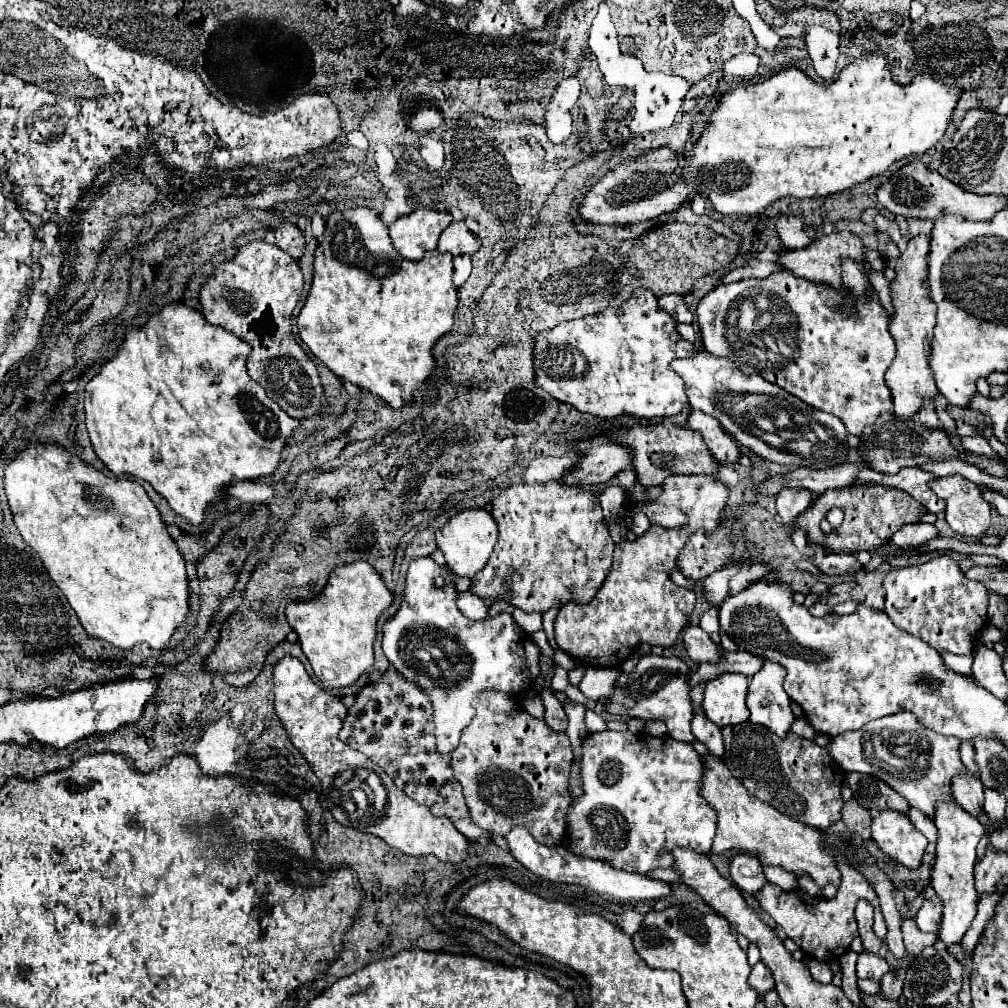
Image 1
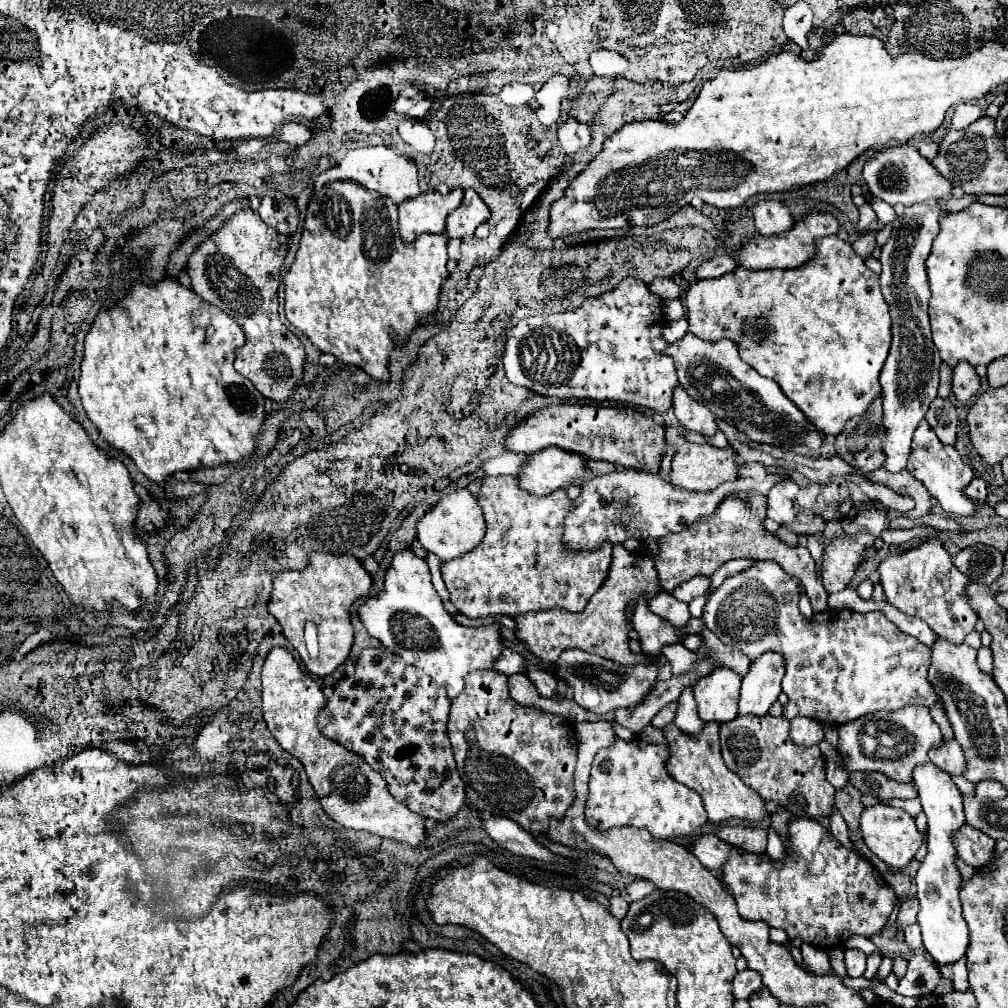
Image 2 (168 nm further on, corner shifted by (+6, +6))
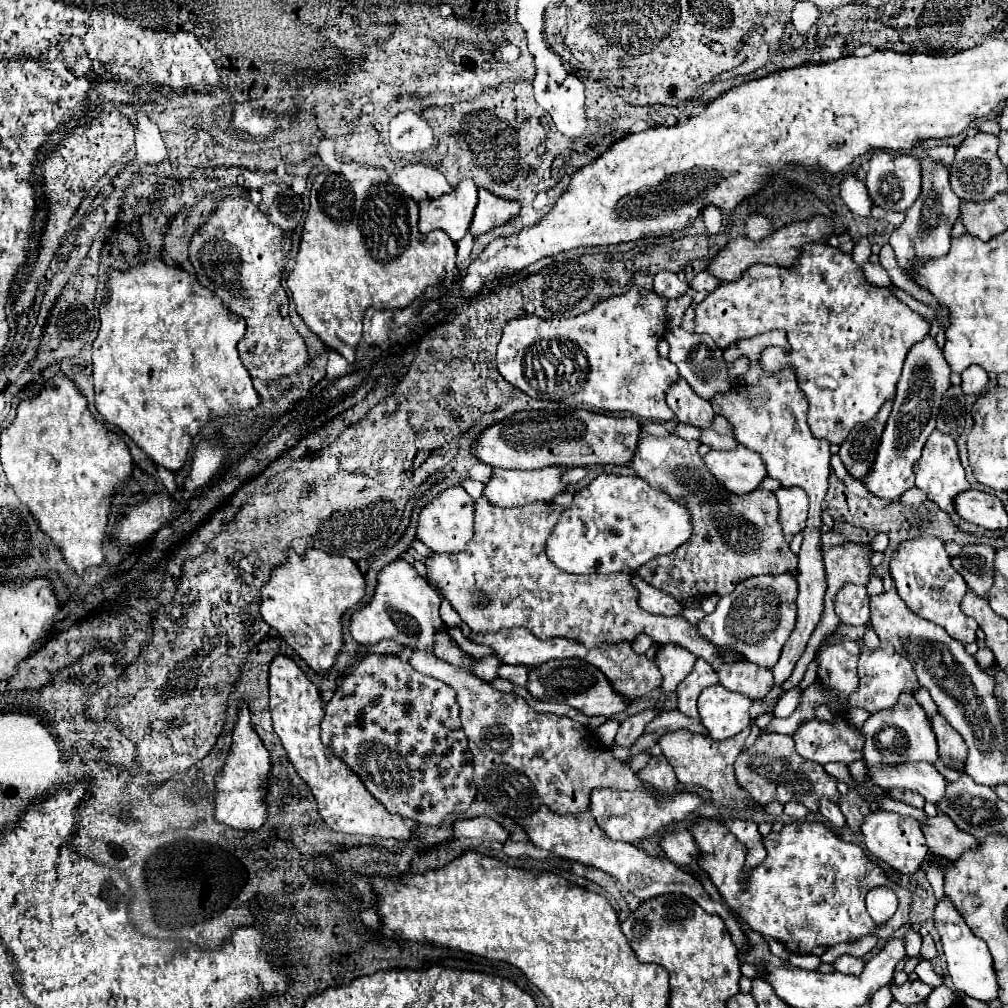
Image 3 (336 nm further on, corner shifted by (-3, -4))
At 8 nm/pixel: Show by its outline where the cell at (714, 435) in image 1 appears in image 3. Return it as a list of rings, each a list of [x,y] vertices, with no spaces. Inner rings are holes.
[[[679,378],[669,390],[667,390],[667,404],[675,412],[677,420],[687,426],[695,428],[711,428],[715,412],[711,404],[703,398],[699,398],[691,386]]]

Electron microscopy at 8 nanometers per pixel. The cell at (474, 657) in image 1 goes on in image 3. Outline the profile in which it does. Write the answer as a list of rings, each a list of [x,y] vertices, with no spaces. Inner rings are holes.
[[[395,560],[381,570],[373,600],[351,616],[351,636],[363,646],[373,646],[381,640],[393,640],[409,646],[411,650],[433,654],[435,636],[449,634],[449,626],[439,616],[439,606],[441,600],[437,592],[417,574],[415,566],[407,560]]]

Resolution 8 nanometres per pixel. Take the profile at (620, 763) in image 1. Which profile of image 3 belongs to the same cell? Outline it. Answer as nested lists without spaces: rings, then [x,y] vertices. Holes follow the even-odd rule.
[[[653,756],[647,762],[647,766],[641,772],[637,772],[637,778],[643,784],[649,784],[651,788],[637,788],[637,790],[597,788],[591,794],[591,814],[611,840],[623,840],[623,842],[647,840],[653,834],[661,832],[663,828],[695,814],[703,802],[699,794],[679,790],[673,766],[669,766],[665,756]]]

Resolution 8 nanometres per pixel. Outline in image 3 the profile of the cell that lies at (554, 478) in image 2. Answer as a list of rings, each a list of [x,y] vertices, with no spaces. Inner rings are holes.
[[[495,468],[493,478],[485,484],[483,496],[505,508],[525,506],[535,500],[553,502],[557,494],[567,492],[567,482],[563,482],[565,468],[541,468],[541,470],[505,470]]]

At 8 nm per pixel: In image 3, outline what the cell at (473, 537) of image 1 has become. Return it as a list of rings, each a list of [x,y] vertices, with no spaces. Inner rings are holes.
[[[455,486],[441,492],[431,504],[421,510],[417,538],[435,554],[457,554],[461,550],[467,550],[467,544],[473,538],[473,524],[473,498],[461,486]]]

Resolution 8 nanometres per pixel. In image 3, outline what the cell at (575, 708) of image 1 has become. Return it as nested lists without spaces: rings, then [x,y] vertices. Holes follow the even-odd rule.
[[[501,666],[499,676],[511,680],[517,686],[527,686],[529,682],[529,668],[527,666]]]

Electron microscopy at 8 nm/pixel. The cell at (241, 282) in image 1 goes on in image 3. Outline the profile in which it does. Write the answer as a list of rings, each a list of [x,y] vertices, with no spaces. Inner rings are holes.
[[[229,196],[219,200],[217,212],[209,218],[209,222],[197,230],[189,244],[189,260],[195,266],[197,280],[201,280],[201,286],[209,288],[221,302],[227,306],[227,310],[237,312],[247,322],[245,338],[239,342],[239,356],[251,374],[253,380],[259,380],[265,388],[277,386],[281,378],[287,378],[291,374],[297,374],[309,360],[307,346],[303,338],[297,334],[289,320],[289,298],[283,288],[283,272],[289,262],[289,250],[291,250],[291,236],[283,232],[279,226],[271,224],[269,218],[247,198]]]

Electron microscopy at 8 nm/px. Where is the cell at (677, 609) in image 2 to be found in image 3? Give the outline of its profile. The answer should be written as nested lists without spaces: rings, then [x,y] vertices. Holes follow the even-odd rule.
[[[633,578],[633,586],[639,590],[639,606],[643,610],[659,616],[681,616],[683,606],[673,596],[649,586],[641,578]]]

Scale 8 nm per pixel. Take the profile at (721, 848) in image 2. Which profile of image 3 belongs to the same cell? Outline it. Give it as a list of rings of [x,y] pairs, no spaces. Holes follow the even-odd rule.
[[[681,830],[677,834],[669,834],[661,840],[661,846],[665,850],[665,856],[673,860],[677,866],[695,866],[699,850],[691,832]]]

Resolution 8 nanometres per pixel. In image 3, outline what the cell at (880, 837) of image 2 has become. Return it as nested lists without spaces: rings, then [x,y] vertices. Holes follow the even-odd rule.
[[[877,810],[877,812],[869,812],[863,820],[861,826],[863,832],[863,842],[867,846],[867,850],[887,862],[893,870],[901,872],[901,874],[915,874],[921,864],[927,860],[927,846],[925,846],[925,836],[921,834],[921,826],[917,820],[895,814],[895,812],[887,812],[887,810]]]

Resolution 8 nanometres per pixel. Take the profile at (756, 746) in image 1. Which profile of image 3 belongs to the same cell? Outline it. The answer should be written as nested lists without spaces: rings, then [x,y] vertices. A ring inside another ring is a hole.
[[[761,730],[755,744],[749,750],[743,750],[735,760],[735,776],[737,782],[763,806],[769,802],[799,802],[811,814],[819,814],[817,802],[821,798],[829,798],[831,802],[839,802],[841,794],[837,792],[837,780],[825,772],[821,764],[807,762],[795,750],[795,742],[791,736],[773,734]]]

